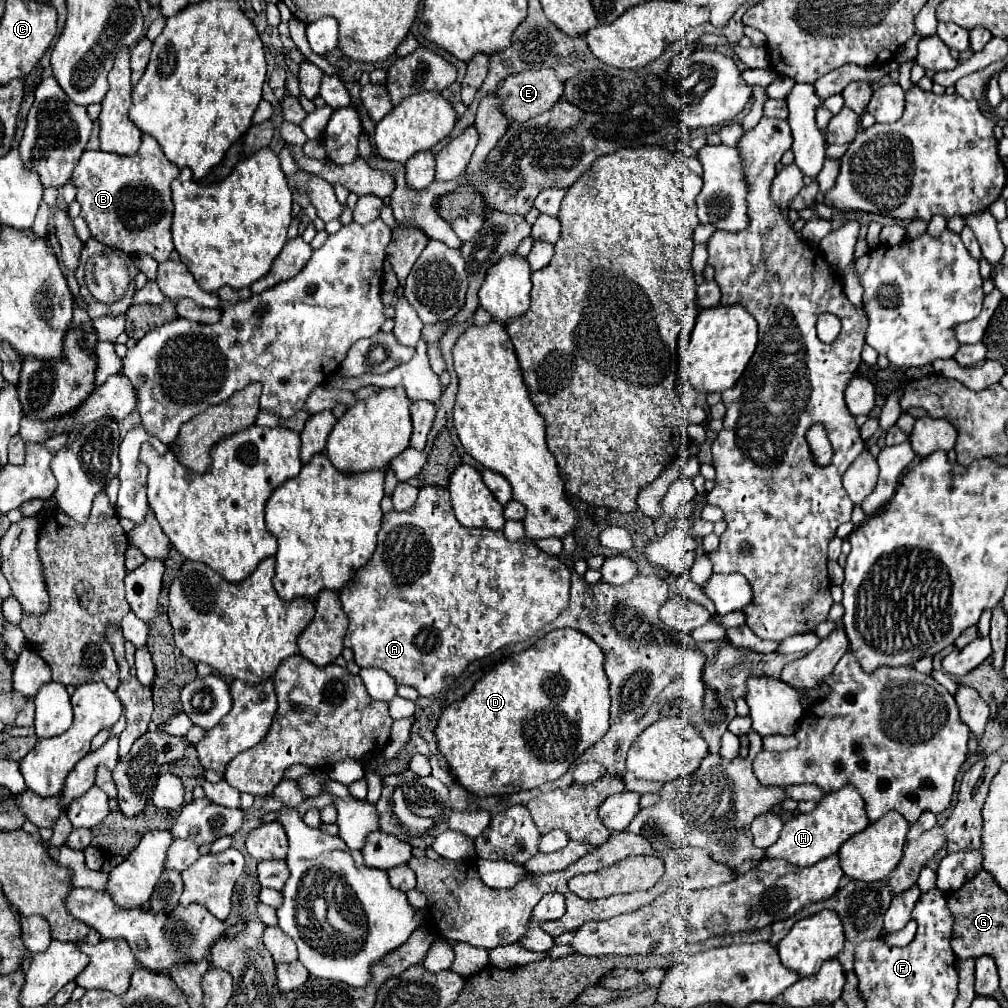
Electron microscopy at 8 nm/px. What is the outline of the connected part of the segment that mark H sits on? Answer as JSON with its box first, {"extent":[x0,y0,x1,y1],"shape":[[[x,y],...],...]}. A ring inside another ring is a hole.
{"extent":[765,785,869,867],"shape":[[[845,785],[845,789],[831,791],[829,797],[825,797],[825,801],[819,801],[811,813],[803,813],[787,821],[781,829],[779,839],[765,849],[765,857],[783,859],[797,867],[811,867],[817,861],[839,853],[841,845],[851,835],[861,833],[867,825],[869,825],[869,819],[857,789],[853,789],[851,785]]]}

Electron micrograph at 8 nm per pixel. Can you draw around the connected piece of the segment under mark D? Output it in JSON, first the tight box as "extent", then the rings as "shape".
{"extent":[435,627,609,797],"shape":[[[569,627],[565,629],[553,629],[551,633],[547,633],[543,639],[539,639],[533,647],[505,659],[503,663],[499,663],[495,667],[495,671],[489,671],[481,681],[475,683],[475,687],[471,689],[471,693],[467,693],[461,701],[453,703],[443,711],[443,715],[438,720],[435,729],[435,737],[437,737],[437,747],[443,753],[443,757],[447,759],[451,773],[457,777],[457,781],[469,789],[473,795],[479,797],[489,797],[489,795],[509,795],[509,793],[519,793],[525,789],[537,789],[547,781],[555,781],[561,775],[567,773],[567,769],[571,767],[571,763],[581,757],[593,743],[597,743],[609,729],[609,681],[605,677],[603,671],[603,653],[601,647],[597,643],[593,643],[589,637],[585,637],[581,631],[573,631]]]}

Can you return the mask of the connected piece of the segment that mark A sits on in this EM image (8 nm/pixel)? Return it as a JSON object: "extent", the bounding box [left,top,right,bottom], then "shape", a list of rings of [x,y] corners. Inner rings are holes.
{"extent":[339,487,571,697],"shape":[[[421,487],[419,497],[417,497],[417,501],[411,509],[407,509],[403,513],[393,509],[393,511],[383,515],[383,527],[379,531],[377,549],[375,549],[371,561],[357,571],[353,583],[347,585],[339,595],[341,605],[345,601],[345,613],[349,617],[345,647],[349,647],[355,653],[355,663],[359,667],[383,669],[395,679],[397,685],[415,687],[419,695],[431,697],[431,695],[439,693],[441,689],[445,689],[447,685],[451,685],[465,671],[465,667],[471,661],[487,657],[487,655],[495,653],[497,649],[501,649],[509,643],[525,641],[527,637],[535,635],[543,625],[551,623],[569,605],[569,579],[571,579],[571,571],[559,557],[547,555],[535,543],[529,543],[529,541],[509,543],[505,539],[503,531],[493,533],[491,529],[465,529],[463,525],[457,525],[457,519],[453,517],[453,509],[449,505],[449,491],[445,487]]]}

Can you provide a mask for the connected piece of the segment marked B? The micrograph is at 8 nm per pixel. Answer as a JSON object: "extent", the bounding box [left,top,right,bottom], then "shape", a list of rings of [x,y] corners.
{"extent":[71,135,177,263],"shape":[[[143,135],[141,147],[133,157],[83,151],[71,179],[77,187],[81,217],[87,221],[95,239],[111,249],[131,255],[149,255],[157,263],[163,263],[173,251],[171,183],[177,179],[177,175],[177,165],[169,165],[169,161],[165,161],[165,153],[161,153],[157,141]]]}

